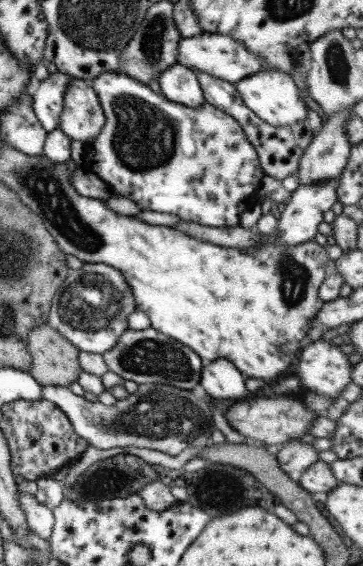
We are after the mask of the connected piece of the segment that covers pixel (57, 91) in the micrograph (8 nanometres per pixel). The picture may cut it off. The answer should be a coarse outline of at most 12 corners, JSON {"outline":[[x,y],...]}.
{"outline":[[57,71],[32,86],[31,108],[46,133],[58,129],[73,76]]}

